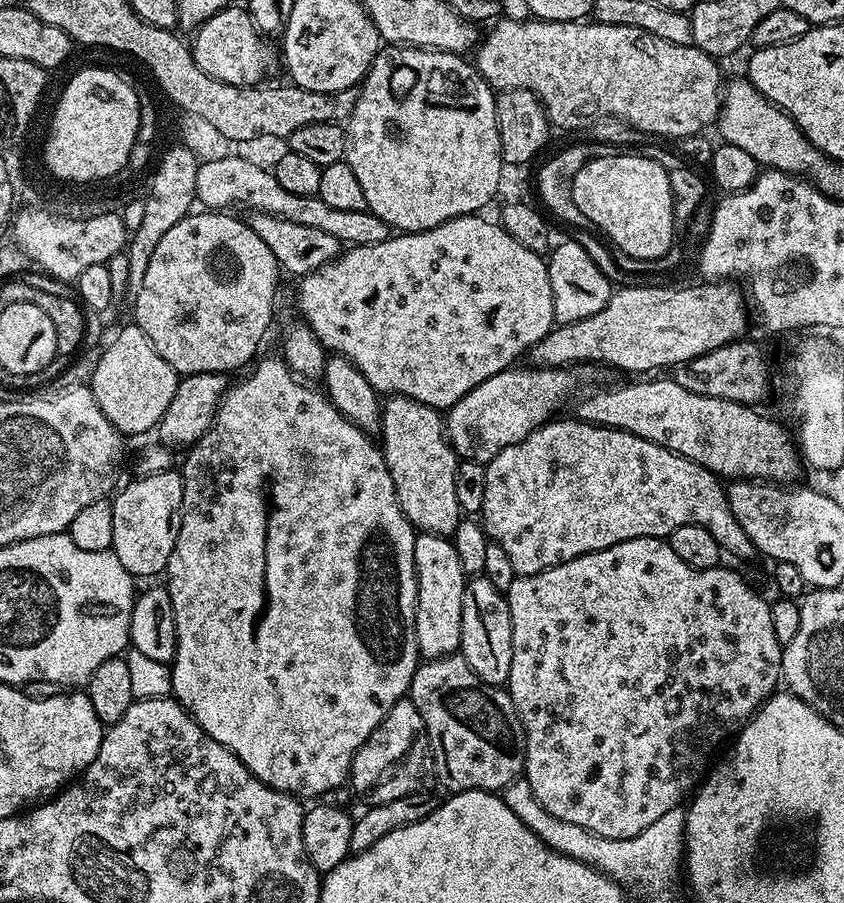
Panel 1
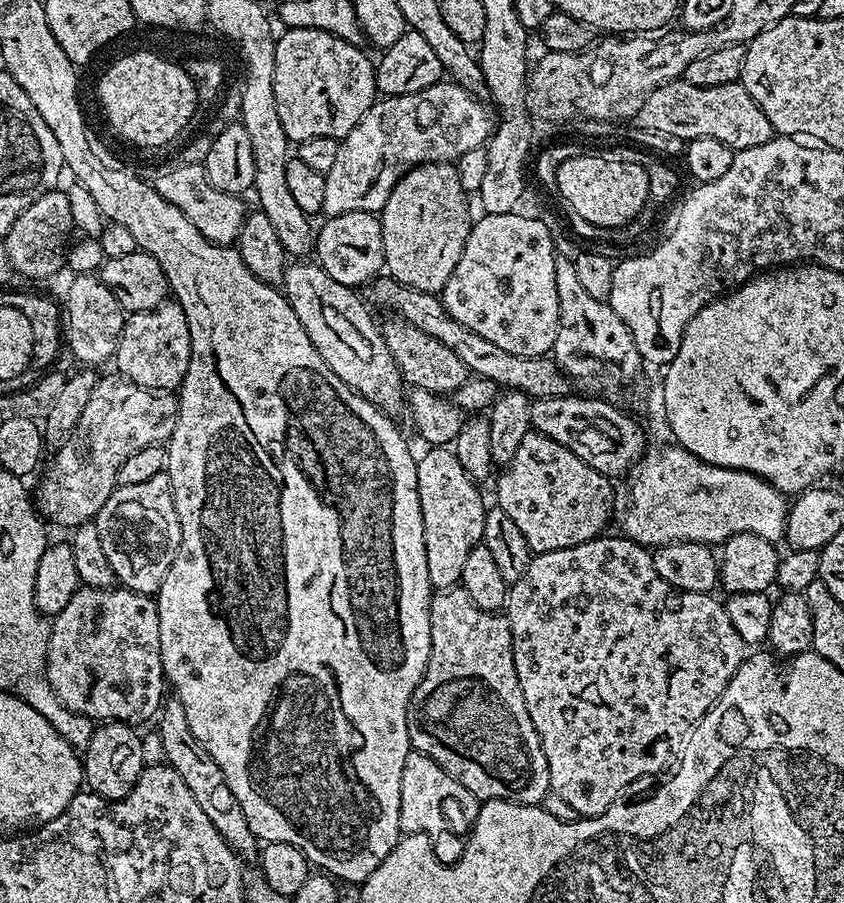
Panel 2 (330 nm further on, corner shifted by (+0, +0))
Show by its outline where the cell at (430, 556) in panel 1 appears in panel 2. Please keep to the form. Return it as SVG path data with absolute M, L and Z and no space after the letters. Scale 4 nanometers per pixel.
M432 446L428 453L416 461L418 474L418 498L422 506L424 541L426 542L426 570L430 574L433 589L455 588L466 567L470 550L484 538L484 513L486 503L480 497L477 481L462 470L455 452L448 446Z

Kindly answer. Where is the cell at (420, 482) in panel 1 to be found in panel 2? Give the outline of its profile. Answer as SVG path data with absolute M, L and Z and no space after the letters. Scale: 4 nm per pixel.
M292 262L284 269L284 282L282 291L287 296L294 314L298 314L298 322L310 334L310 342L314 342L314 350L322 354L326 366L346 382L362 398L366 398L373 406L385 414L396 414L399 408L406 404L406 385L404 376L398 370L398 362L394 362L394 354L386 346L381 325L371 316L369 305L362 299L361 293L356 288L342 286L342 282L334 282L326 270L322 270L319 263L304 264L308 262Z

